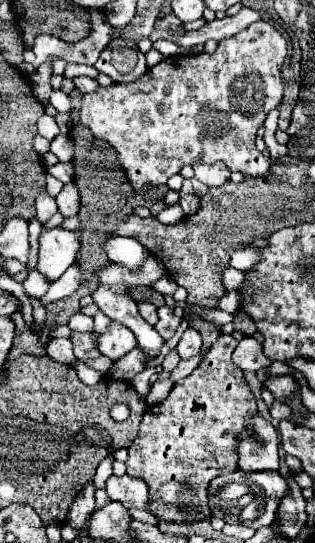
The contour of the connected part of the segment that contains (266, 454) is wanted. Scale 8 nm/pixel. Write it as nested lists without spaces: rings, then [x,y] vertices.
[[[262,416],[248,418],[248,430],[240,434],[238,468],[244,472],[278,470],[278,432]]]

